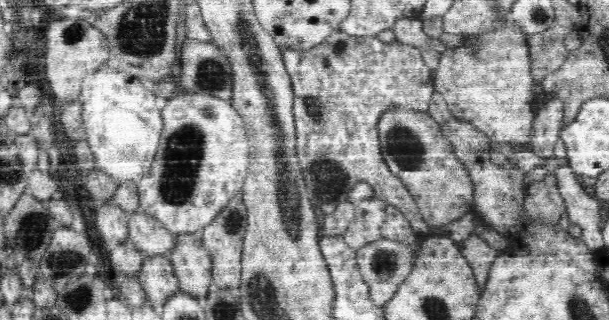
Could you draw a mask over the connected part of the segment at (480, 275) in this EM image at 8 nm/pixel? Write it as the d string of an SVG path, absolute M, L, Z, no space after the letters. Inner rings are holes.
M472 233L466 240L460 241L457 245L466 261L473 267L476 282L482 291L483 287L486 286L490 266L494 264L494 258L498 256L498 251L476 233Z

